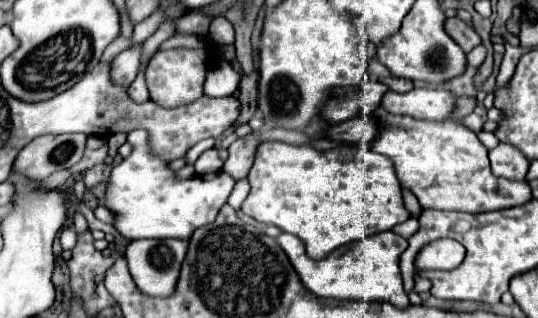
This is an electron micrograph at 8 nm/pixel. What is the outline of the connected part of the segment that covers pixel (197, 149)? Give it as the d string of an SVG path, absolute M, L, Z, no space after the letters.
M208 138L208 140L202 140L202 142L198 142L198 144L194 144L188 152L186 152L186 164L194 164L196 162L196 158L204 152L204 150L208 150L208 148L214 148L214 140L212 138Z

